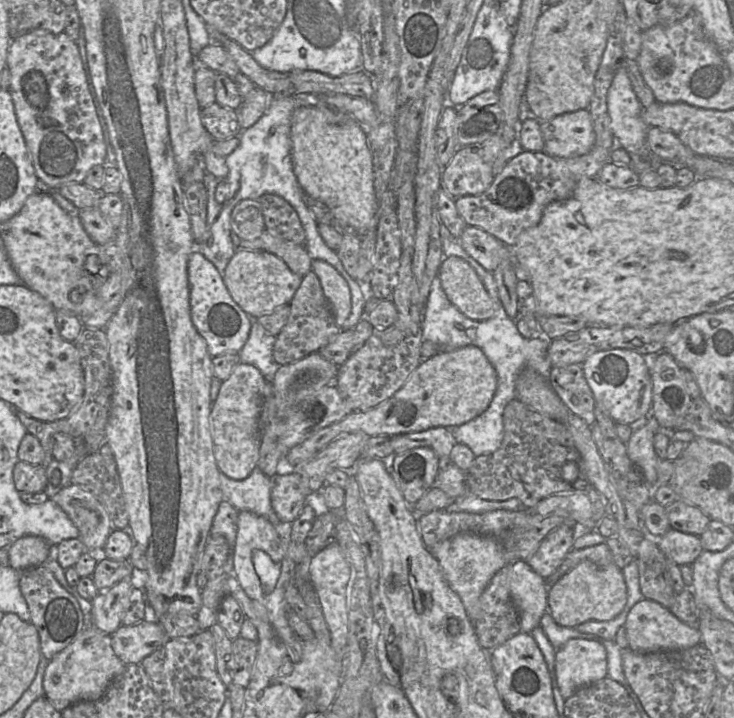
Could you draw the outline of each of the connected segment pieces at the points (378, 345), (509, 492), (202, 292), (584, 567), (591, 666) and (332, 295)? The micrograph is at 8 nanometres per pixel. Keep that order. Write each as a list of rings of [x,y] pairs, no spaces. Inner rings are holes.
[[[402,251],[398,283],[392,300],[397,308],[397,320],[387,328],[374,328],[371,336],[338,368],[335,380],[341,396],[353,411],[367,411],[393,396],[422,361],[423,307],[412,271],[412,254]]]
[[[515,398],[504,409],[503,424],[504,438],[500,448],[493,453],[475,457],[466,471],[466,485],[469,492],[484,500],[503,501],[518,498],[524,509],[530,509],[552,494],[563,491],[587,492],[593,487],[585,472],[582,457],[565,423],[536,412]]]
[[[194,250],[188,260],[191,320],[204,338],[211,357],[239,353],[246,343],[253,319],[230,296],[223,275],[200,252]]]
[[[585,560],[550,586],[547,595],[547,610],[557,624],[575,628],[590,620],[614,619],[621,613],[626,602],[627,588],[622,570],[614,562],[599,565]]]
[[[570,639],[555,655],[556,680],[566,700],[582,687],[607,677],[607,654],[598,641]]]
[[[312,260],[311,270],[319,278],[324,295],[333,310],[336,324],[343,326],[352,308],[351,292],[347,281],[324,260]]]

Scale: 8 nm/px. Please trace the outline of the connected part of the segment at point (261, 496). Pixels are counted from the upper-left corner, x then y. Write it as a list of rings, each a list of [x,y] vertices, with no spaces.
[[[257,466],[243,480],[234,480],[223,472],[219,474],[223,499],[239,512],[249,511],[267,518],[277,529],[285,549],[291,541],[291,523],[281,521],[271,504],[272,478]]]

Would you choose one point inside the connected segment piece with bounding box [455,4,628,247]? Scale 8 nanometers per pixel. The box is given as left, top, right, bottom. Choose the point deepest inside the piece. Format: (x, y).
(515, 201)

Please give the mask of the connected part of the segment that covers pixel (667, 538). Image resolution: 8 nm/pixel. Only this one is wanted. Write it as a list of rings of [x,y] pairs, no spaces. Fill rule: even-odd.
[[[673,528],[669,530],[660,538],[653,538],[657,540],[658,547],[664,553],[666,558],[679,566],[684,564],[692,565],[695,559],[703,551],[703,547],[700,541],[700,536],[684,533]]]

